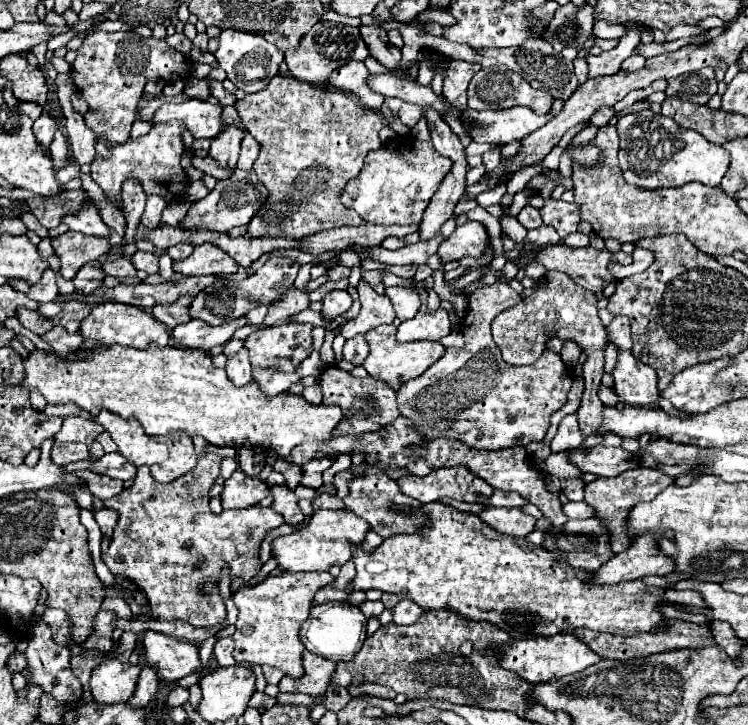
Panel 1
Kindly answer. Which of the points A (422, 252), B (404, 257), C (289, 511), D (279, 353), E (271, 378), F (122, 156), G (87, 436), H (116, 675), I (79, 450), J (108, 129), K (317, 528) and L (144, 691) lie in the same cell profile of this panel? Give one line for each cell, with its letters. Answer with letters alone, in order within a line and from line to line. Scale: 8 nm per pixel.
A B
C
D
E
F
G
H
I
J
K
L

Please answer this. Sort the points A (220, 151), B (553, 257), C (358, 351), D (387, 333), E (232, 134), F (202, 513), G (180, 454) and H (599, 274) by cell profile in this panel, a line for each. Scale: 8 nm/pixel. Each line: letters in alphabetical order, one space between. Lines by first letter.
A E
B H
C
D
F
G

